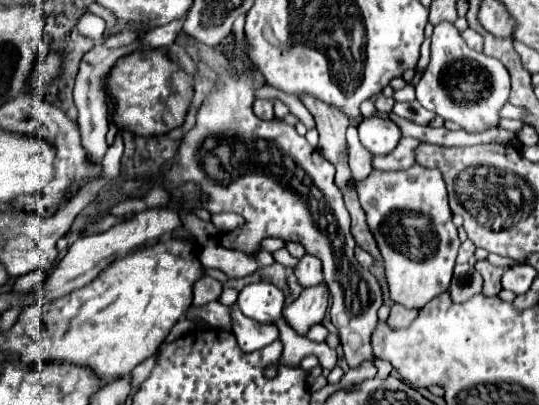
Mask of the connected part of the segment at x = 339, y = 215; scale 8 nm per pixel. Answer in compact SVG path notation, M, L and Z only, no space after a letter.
M231 34L223 44L235 48L237 58L231 62L239 70L239 78L219 76L221 86L213 90L197 112L197 124L185 134L177 164L163 178L165 186L173 188L181 180L197 180L209 192L209 204L205 204L209 212L241 214L247 220L245 226L219 238L227 248L251 254L259 250L259 242L267 236L297 238L309 254L319 256L324 282L333 298L331 322L339 330L347 364L355 368L373 358L371 336L377 328L377 310L383 304L383 294L375 276L355 260L355 240L349 230L351 218L341 190L333 182L335 168L291 124L277 118L265 122L253 114L253 90L263 84L263 76L257 70L245 72L251 64L247 48L237 48Z

